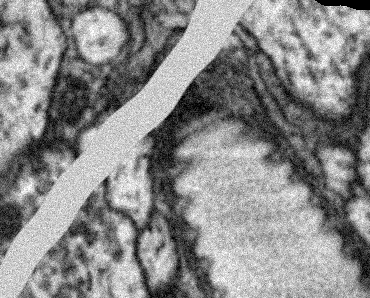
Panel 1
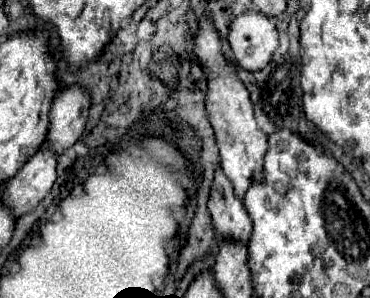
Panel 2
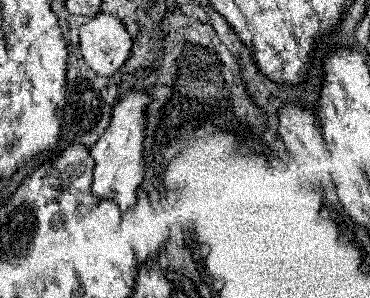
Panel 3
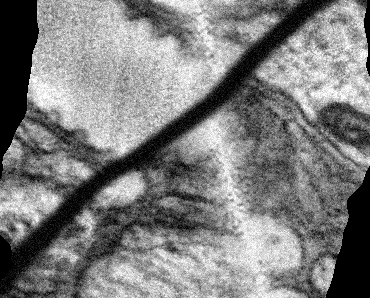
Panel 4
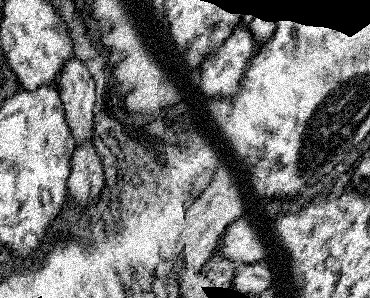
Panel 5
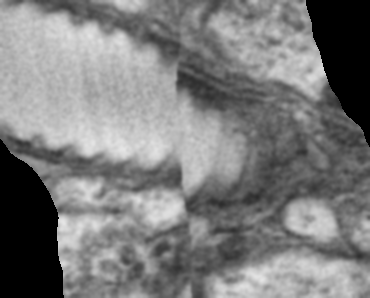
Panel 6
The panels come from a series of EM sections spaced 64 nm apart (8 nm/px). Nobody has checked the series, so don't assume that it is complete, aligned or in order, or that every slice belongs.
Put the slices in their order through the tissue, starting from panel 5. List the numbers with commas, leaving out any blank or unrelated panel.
5, 2, 3, 1, 6, 4

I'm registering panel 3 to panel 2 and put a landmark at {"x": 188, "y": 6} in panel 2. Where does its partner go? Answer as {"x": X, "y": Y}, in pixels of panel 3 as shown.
{"x": 174, "y": 9}

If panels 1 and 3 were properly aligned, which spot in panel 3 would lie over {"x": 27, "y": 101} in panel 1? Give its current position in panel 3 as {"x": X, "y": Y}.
{"x": 44, "y": 120}

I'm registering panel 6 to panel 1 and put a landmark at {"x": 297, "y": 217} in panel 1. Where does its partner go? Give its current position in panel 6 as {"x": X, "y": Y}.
{"x": 97, "y": 48}

